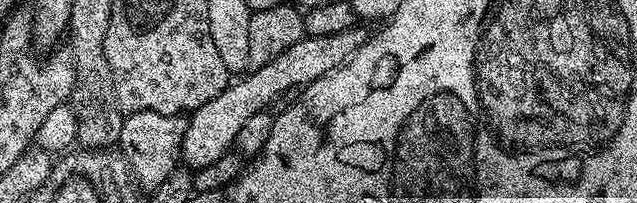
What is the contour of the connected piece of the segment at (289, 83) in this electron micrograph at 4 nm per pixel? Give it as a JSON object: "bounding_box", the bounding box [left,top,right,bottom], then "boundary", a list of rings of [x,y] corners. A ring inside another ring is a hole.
{"bounding_box":[179,24,368,168],"boundary":[[[359,24],[350,26],[345,32],[337,32],[333,36],[304,36],[297,44],[293,44],[289,48],[282,50],[277,56],[273,56],[273,60],[269,60],[269,64],[254,67],[250,72],[236,77],[239,79],[236,82],[234,79],[220,94],[213,96],[213,100],[201,104],[201,108],[190,111],[183,143],[179,149],[182,161],[188,167],[198,168],[216,163],[217,160],[221,159],[221,156],[232,153],[237,132],[241,132],[241,128],[245,125],[245,120],[249,120],[249,116],[264,113],[268,109],[267,105],[278,94],[287,94],[291,89],[294,91],[296,88],[308,86],[313,80],[321,80],[321,76],[333,72],[341,64],[348,62],[353,56],[353,52],[357,52],[357,48],[364,46],[368,40],[368,31],[363,31],[361,26]]]}

